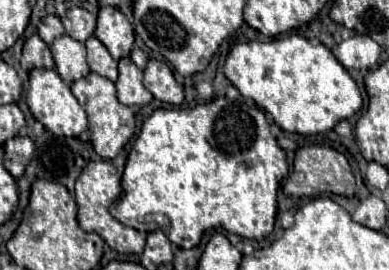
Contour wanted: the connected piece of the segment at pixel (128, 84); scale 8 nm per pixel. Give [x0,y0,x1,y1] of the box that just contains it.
[115,57,153,107]

